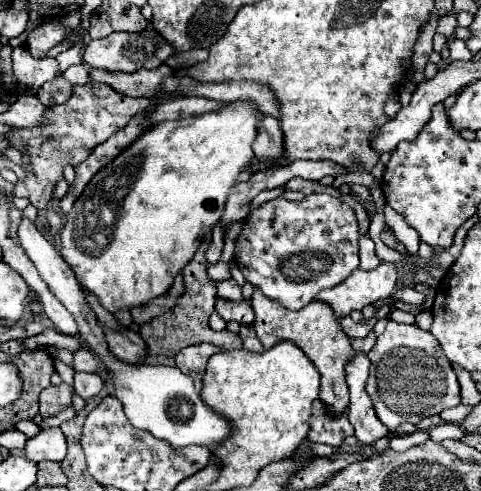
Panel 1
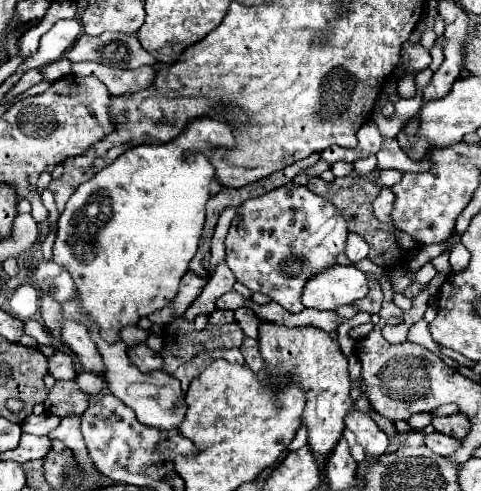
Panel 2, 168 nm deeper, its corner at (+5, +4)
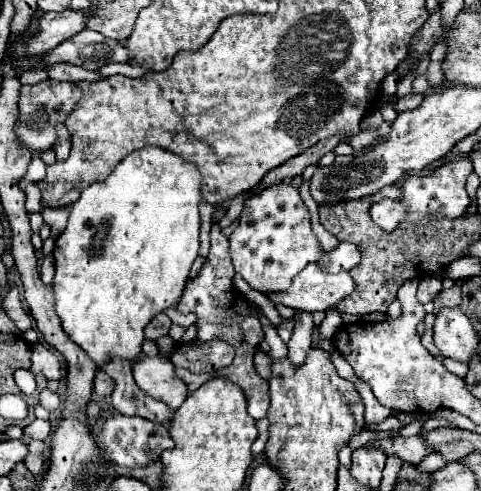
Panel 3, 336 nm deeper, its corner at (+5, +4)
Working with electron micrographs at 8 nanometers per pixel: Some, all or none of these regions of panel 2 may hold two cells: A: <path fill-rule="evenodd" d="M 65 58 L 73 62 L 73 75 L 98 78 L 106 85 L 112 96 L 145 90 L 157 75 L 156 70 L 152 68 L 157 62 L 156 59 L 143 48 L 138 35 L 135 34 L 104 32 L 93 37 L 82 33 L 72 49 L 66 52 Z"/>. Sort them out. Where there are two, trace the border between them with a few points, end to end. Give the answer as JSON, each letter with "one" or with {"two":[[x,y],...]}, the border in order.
{"A":{"two":[[73,63],[91,60],[111,67],[121,68],[136,68],[144,64],[152,66]]}}

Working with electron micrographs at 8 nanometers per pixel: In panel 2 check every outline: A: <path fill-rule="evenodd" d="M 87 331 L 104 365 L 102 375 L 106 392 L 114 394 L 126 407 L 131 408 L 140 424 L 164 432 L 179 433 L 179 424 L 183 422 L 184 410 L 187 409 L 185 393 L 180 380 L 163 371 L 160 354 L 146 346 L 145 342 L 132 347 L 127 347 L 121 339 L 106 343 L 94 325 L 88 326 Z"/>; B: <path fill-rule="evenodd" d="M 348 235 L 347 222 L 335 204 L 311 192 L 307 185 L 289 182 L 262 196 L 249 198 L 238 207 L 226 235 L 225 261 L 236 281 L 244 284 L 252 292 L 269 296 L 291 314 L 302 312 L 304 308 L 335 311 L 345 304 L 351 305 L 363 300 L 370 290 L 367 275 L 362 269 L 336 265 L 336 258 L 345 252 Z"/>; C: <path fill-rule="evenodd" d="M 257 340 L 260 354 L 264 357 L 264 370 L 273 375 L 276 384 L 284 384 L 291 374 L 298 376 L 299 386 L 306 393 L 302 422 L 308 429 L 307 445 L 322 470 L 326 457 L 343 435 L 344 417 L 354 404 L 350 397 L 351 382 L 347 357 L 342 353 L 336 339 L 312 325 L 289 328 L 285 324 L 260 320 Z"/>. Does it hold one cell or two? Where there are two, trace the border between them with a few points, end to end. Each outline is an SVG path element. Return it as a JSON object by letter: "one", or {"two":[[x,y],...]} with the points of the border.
{"A":{"two":[[127,347],[128,359],[142,371],[162,370]]},"B":{"two":[[335,265],[319,271],[306,281],[300,294],[300,301],[305,307]]},"C":"one"}

